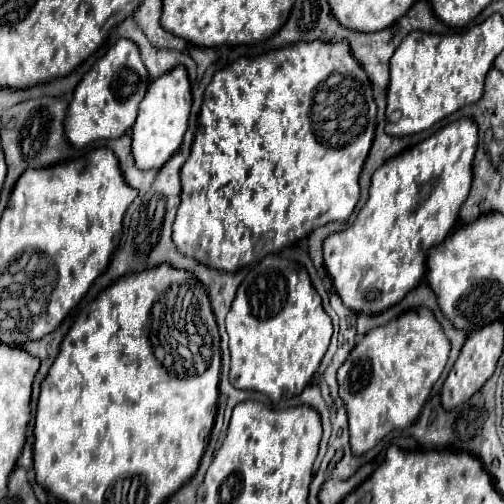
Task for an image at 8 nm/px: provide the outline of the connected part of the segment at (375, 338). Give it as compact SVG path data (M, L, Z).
M415 308L399 318L387 322L385 326L369 330L351 350L349 358L341 364L337 372L339 380L339 396L345 402L349 414L349 434L351 434L351 450L355 456L369 452L383 436L391 430L407 428L419 416L423 404L427 402L433 384L439 380L449 358L449 340L443 334L443 328L435 320L429 308Z

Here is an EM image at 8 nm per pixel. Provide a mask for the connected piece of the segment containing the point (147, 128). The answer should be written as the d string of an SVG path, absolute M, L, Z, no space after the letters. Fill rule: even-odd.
M175 68L175 72L167 72L159 80L149 84L145 100L141 102L137 122L131 128L131 150L135 158L135 166L139 170L159 170L181 146L183 136L187 132L187 118L191 110L191 86L187 72L183 68Z

